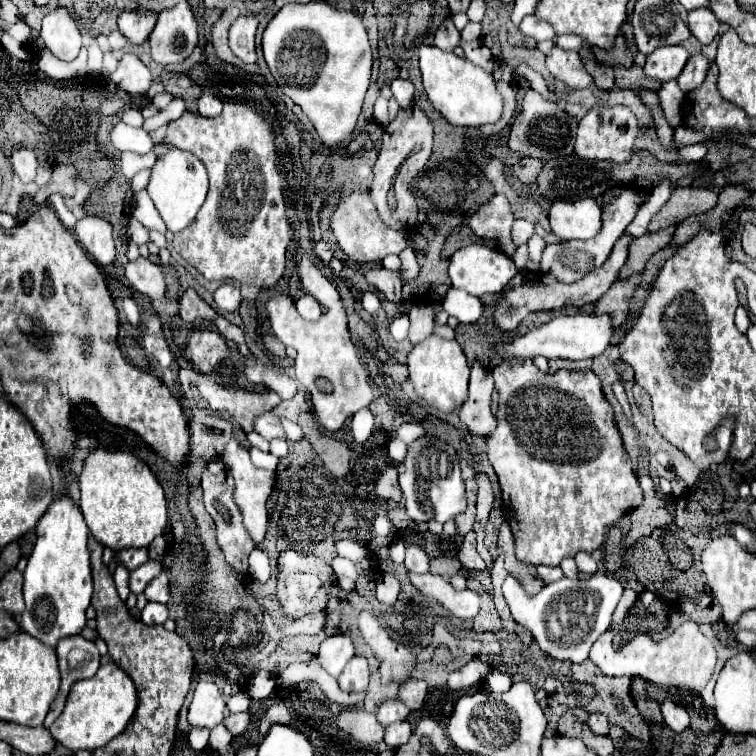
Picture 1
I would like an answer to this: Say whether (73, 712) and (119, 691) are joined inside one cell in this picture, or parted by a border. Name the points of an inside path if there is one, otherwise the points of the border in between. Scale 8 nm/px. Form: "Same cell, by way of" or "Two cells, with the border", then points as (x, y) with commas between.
Same cell, by way of (97, 697), (113, 700)

